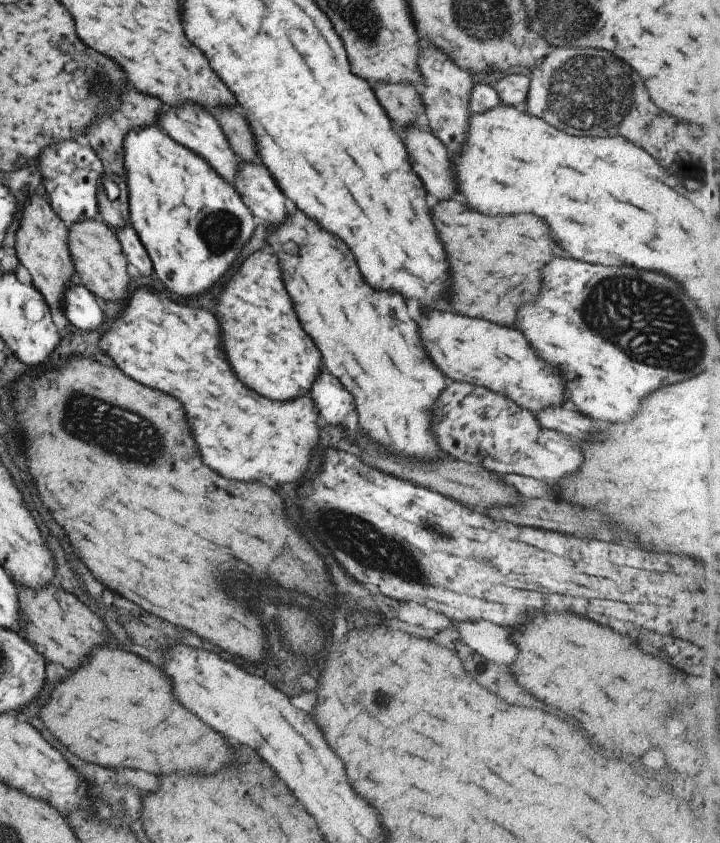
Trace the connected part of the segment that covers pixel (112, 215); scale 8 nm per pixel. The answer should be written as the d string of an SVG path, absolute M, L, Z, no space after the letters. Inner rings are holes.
M121 175L111 176L118 186L118 196L114 200L109 200L103 191L100 179L96 184L96 197L98 216L113 230L129 225L128 202L126 199L125 179Z

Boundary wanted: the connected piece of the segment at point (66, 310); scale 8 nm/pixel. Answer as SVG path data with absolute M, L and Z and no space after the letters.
M69 283L69 288L62 292L62 314L74 330L92 332L101 326L103 314L99 309L92 292L83 285Z

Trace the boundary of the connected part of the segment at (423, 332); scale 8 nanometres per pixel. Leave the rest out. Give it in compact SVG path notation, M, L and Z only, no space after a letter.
M431 310L423 312L417 332L429 360L433 360L437 370L451 380L469 384L475 382L477 386L511 398L517 406L521 404L521 408L529 412L541 410L547 404L563 402L563 386L559 384L559 376L551 374L551 369L535 356L527 340L513 328L467 318L455 312Z

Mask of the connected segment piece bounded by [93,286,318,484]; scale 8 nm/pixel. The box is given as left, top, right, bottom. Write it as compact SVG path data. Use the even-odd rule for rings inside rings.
M149 287L130 290L125 298L123 309L113 320L107 331L93 336L98 347L103 350L115 366L137 382L173 396L185 410L187 424L193 434L193 442L201 454L203 464L219 472L225 478L235 480L261 480L273 478L273 482L297 482L309 464L309 454L317 442L317 429L314 403L309 395L295 397L287 402L275 402L263 398L243 386L227 366L223 352L219 348L218 321L203 308L181 304L169 300L165 292L154 291Z

